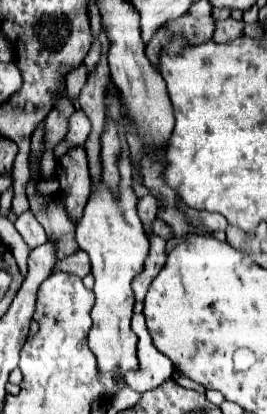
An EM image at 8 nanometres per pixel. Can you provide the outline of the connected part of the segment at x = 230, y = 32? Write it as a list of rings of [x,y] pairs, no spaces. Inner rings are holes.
[[[224,19],[220,23],[216,23],[216,31],[214,31],[214,43],[226,43],[232,41],[236,37],[244,35],[244,23],[242,21],[234,21],[234,19]]]

